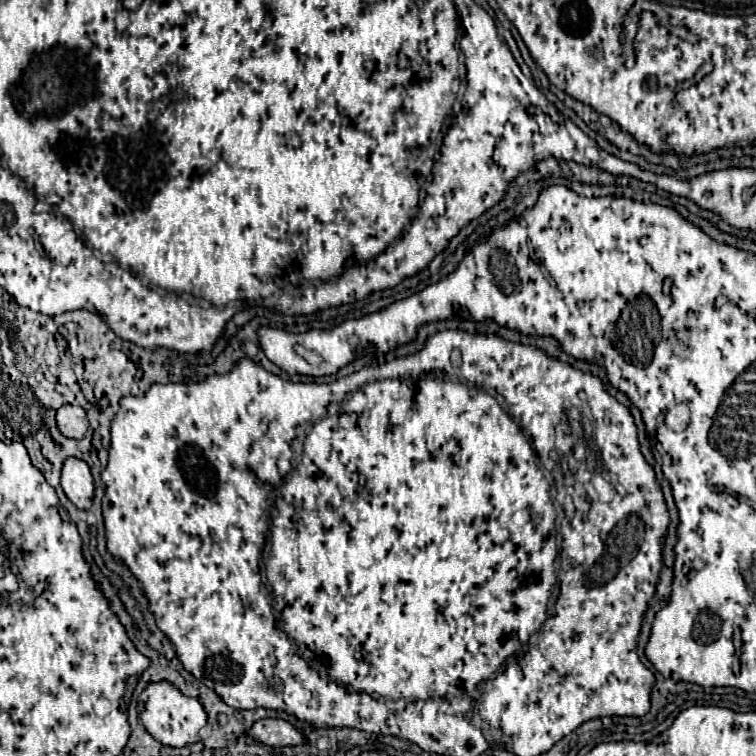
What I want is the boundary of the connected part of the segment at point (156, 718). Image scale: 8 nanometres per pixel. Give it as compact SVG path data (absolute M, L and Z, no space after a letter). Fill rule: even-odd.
M167 681L151 683L139 695L137 711L139 711L139 719L143 721L147 733L167 747L185 747L185 745L197 743L199 741L199 729L207 723L207 715L203 711L203 705L193 697L181 695L179 689L175 689Z

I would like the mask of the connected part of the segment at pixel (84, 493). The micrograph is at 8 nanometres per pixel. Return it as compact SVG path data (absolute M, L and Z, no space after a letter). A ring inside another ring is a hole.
M69 457L63 463L61 469L61 487L67 495L67 499L77 509L89 509L91 497L93 497L93 477L89 471L89 465L81 459Z

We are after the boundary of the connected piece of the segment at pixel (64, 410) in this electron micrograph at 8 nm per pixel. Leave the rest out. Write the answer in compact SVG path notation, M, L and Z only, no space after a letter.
M63 405L57 411L55 419L57 419L57 429L69 439L83 439L85 431L89 427L85 411L81 407L73 407L73 405Z

